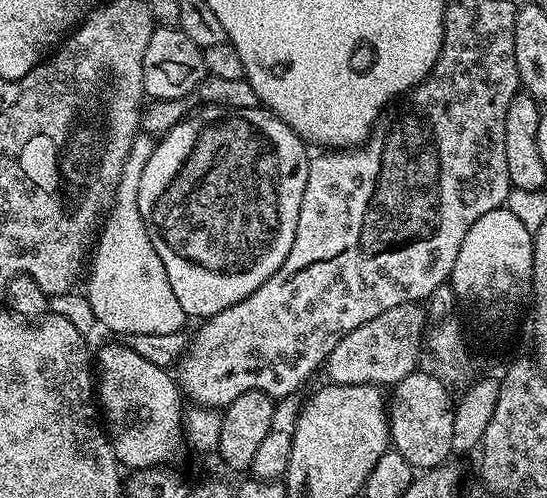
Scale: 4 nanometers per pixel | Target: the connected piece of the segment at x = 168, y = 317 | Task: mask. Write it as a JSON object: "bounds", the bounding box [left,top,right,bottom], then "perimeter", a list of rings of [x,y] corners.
{"bounds":[87,131,185,335],"perimeter":[[[142,131],[135,134],[133,147],[129,147],[129,155],[125,159],[125,167],[121,171],[121,179],[115,188],[115,196],[105,213],[105,220],[98,230],[99,242],[94,242],[95,258],[91,261],[91,274],[87,277],[87,301],[91,304],[91,313],[107,329],[115,333],[144,333],[145,335],[169,335],[178,333],[184,328],[185,314],[181,303],[177,303],[177,295],[173,295],[173,287],[169,287],[169,279],[165,275],[165,267],[161,263],[161,255],[153,251],[153,243],[149,239],[149,231],[145,221],[141,219],[141,207],[137,207],[137,187],[141,187],[141,171],[145,171],[145,163],[149,163],[149,155],[153,155],[156,138]]]}

